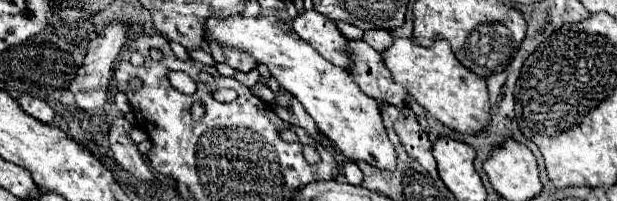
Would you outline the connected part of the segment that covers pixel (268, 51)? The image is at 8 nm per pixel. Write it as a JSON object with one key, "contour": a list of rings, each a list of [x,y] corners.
{"contour":[[[210,16],[206,20],[206,30],[210,34],[210,42],[218,42],[222,46],[232,46],[238,50],[250,52],[260,64],[266,64],[270,74],[278,80],[278,84],[294,98],[300,100],[304,110],[312,116],[316,128],[350,160],[350,162],[366,162],[380,170],[396,170],[396,148],[388,140],[386,128],[382,124],[380,104],[364,96],[356,86],[354,78],[344,70],[336,68],[332,62],[322,58],[308,42],[304,42],[294,30],[290,30],[276,16]]]}

